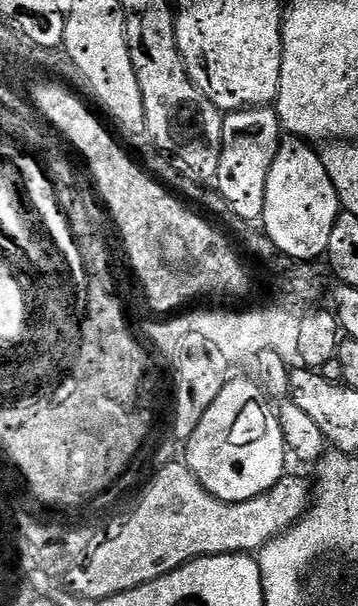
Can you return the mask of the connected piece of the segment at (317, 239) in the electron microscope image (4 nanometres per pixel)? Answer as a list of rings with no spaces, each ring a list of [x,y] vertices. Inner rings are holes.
[[[285,139],[280,142],[278,153],[271,163],[270,173],[266,179],[266,201],[263,216],[263,232],[271,239],[274,250],[282,258],[294,257],[300,261],[316,262],[317,257],[324,258],[329,252],[331,243],[331,227],[335,227],[335,219],[342,212],[341,201],[337,198],[335,187],[331,183],[331,175],[327,175],[327,167],[323,167],[321,156],[308,141]]]

